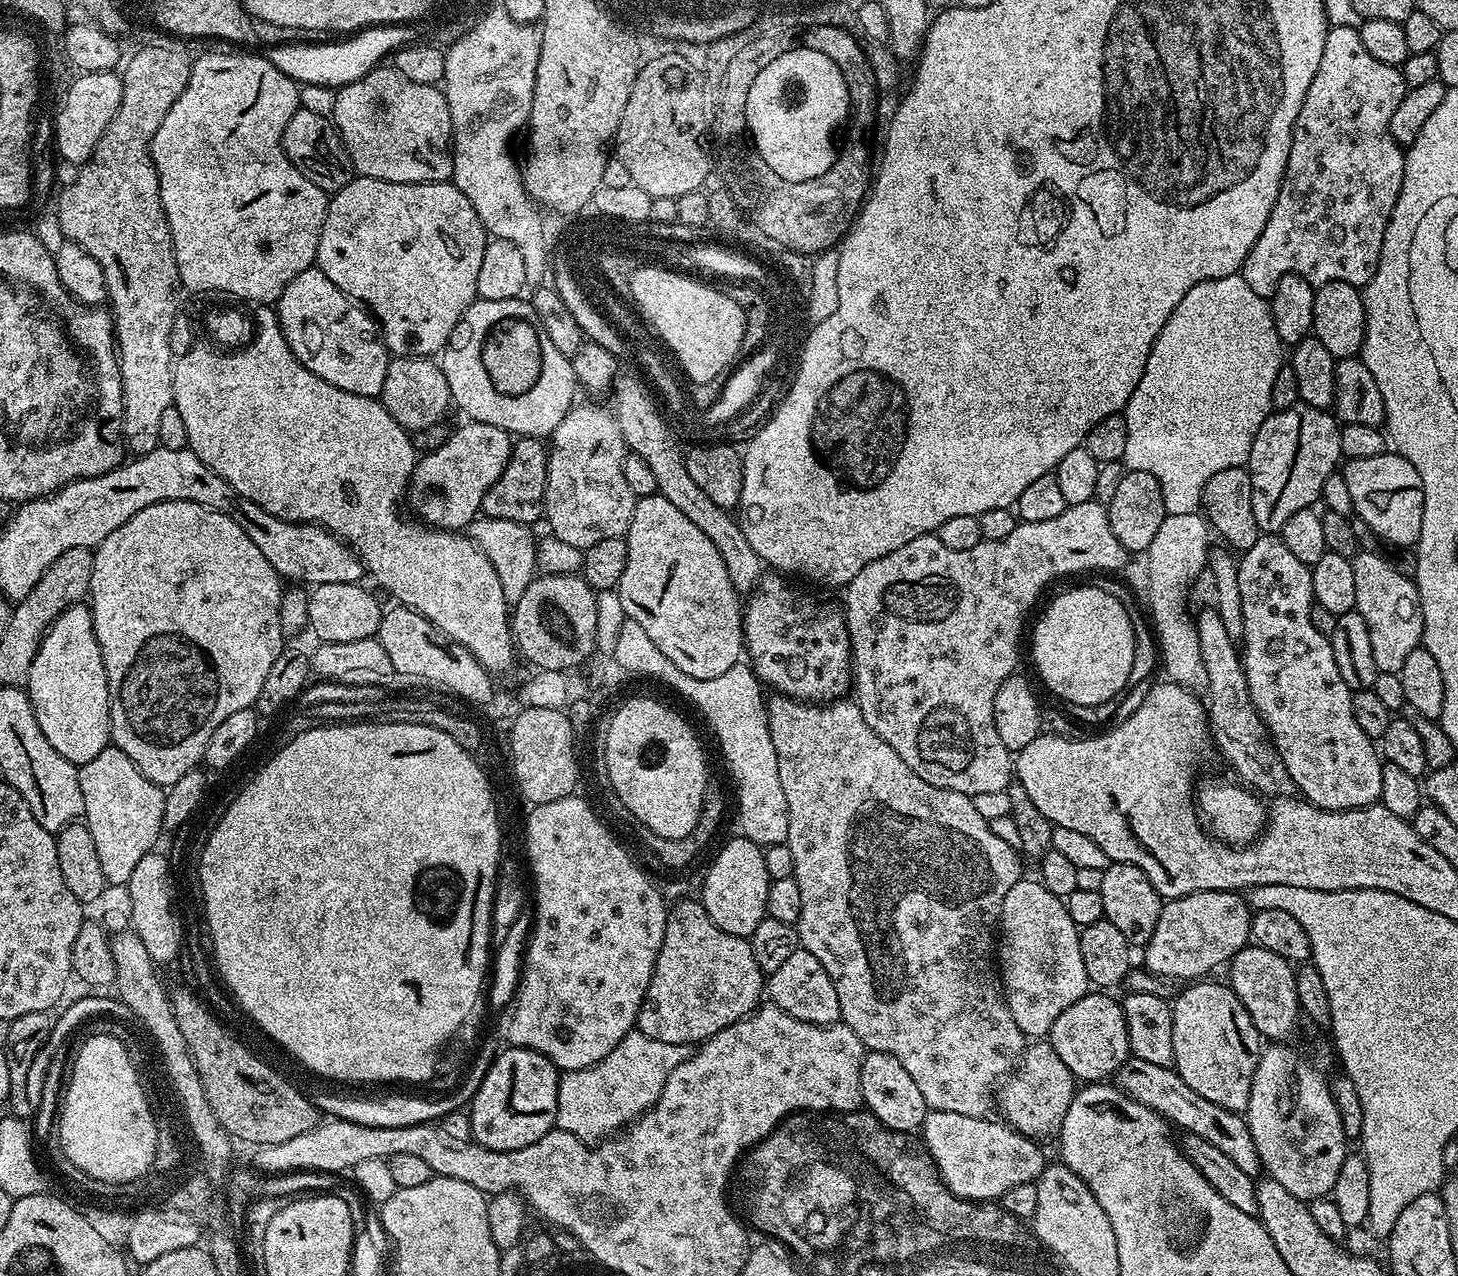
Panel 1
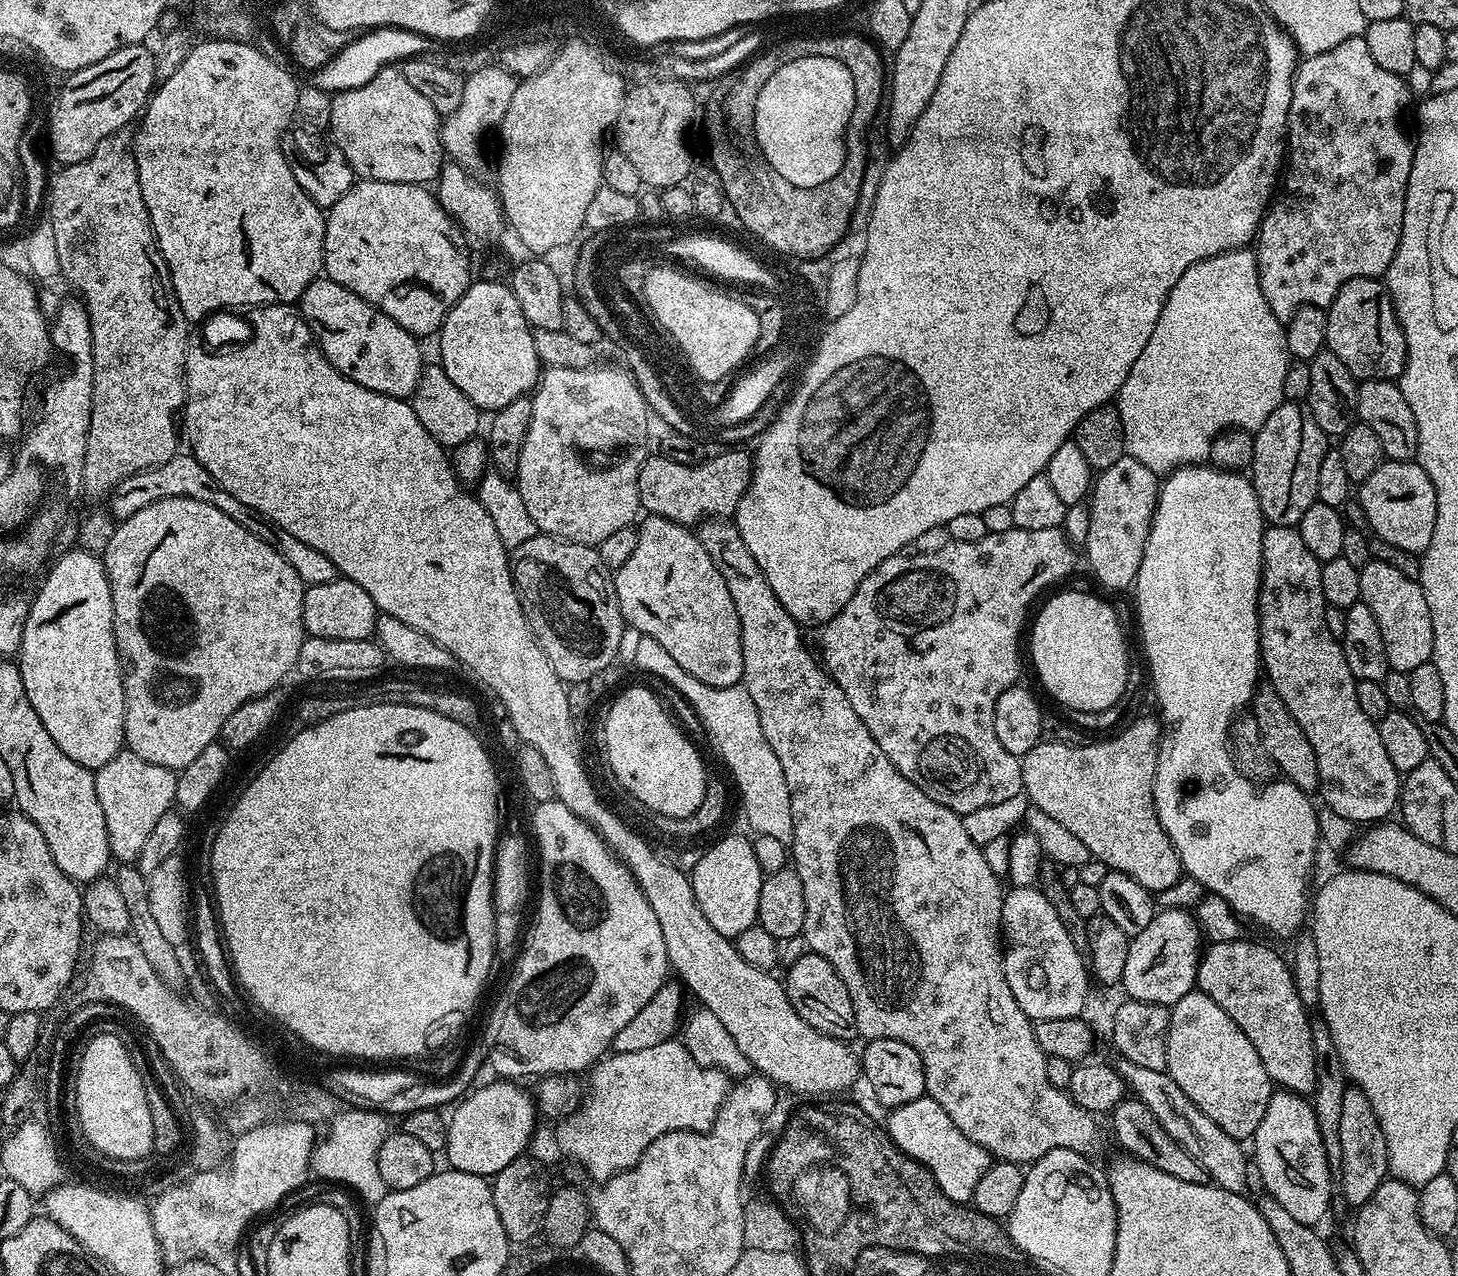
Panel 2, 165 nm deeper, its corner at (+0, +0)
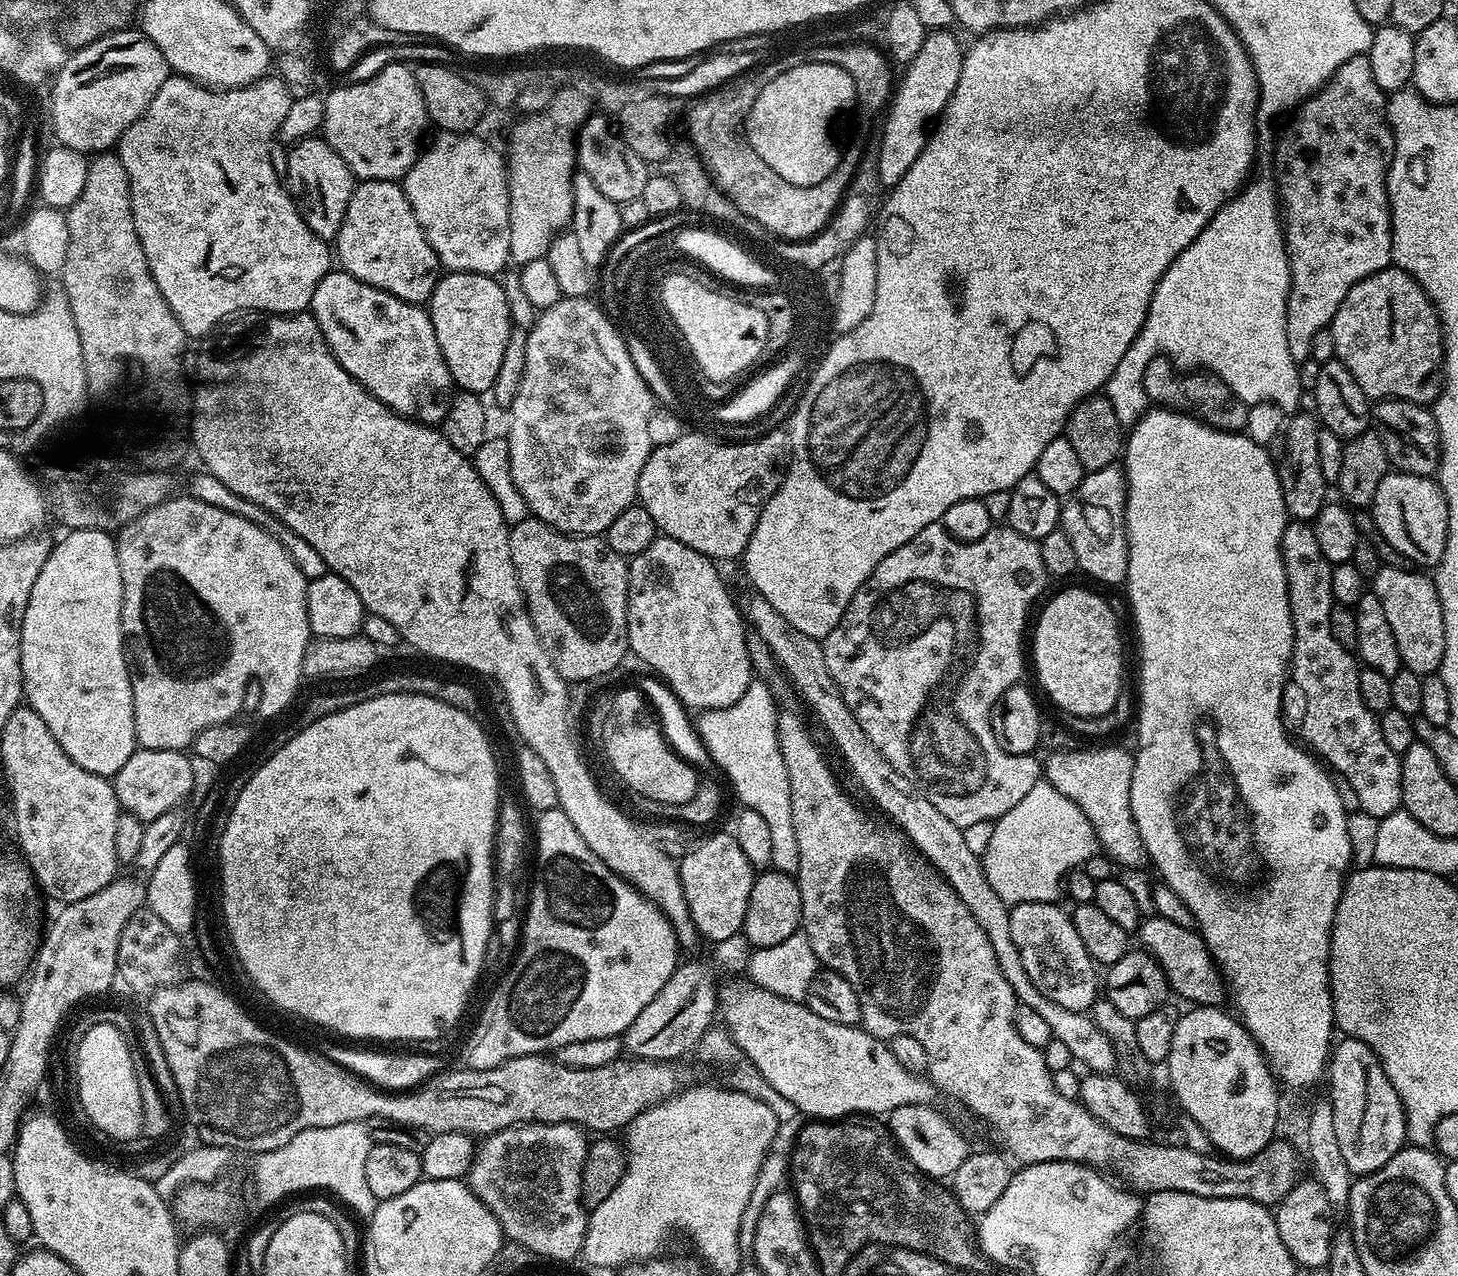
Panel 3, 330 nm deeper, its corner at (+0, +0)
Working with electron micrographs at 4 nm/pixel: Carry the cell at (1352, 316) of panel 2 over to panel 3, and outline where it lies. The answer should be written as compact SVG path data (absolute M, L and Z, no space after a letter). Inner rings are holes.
M1389 266L1358 282L1350 294L1342 298L1342 306L1338 306L1338 314L1334 314L1330 327L1335 359L1341 360L1346 370L1354 374L1354 382L1362 386L1369 401L1409 400L1425 406L1435 401L1438 388L1431 380L1432 375L1435 372L1437 375L1442 368L1442 325L1436 308L1410 273Z

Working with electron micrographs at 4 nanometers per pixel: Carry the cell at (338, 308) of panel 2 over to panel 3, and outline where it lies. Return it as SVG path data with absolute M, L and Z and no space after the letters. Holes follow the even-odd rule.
M329 270L318 282L310 305L310 315L316 319L330 350L340 365L361 384L366 391L392 408L400 416L415 418L419 423L436 426L448 412L452 375L446 366L446 358L438 346L432 317L427 307L411 304L381 288L370 286L349 272Z

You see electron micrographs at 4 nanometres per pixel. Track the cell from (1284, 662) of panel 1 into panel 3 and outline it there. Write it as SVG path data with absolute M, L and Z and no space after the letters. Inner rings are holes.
M1289 522L1282 534L1280 549L1292 615L1290 676L1304 695L1304 721L1300 724L1303 743L1339 779L1354 788L1363 815L1379 818L1401 811L1401 753L1390 750L1386 738L1382 738L1377 713L1371 712L1366 702L1362 702L1362 693L1358 690L1360 668L1357 657L1330 634L1330 610L1334 603L1330 590L1333 564L1326 554L1322 554L1312 524L1308 522Z

